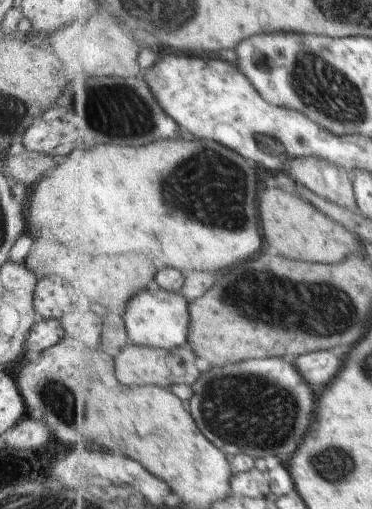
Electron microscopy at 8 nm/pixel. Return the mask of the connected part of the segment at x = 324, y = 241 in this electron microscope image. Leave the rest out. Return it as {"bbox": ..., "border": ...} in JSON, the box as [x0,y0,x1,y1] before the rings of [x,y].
{"bbox":[261,188,355,262],"border":[[[267,188],[261,194],[261,222],[263,222],[263,236],[267,245],[275,248],[279,254],[301,260],[301,262],[341,262],[347,258],[351,248],[355,246],[355,234],[345,230],[337,221],[331,220],[293,189]]]}

